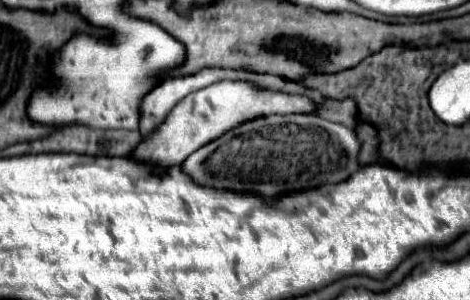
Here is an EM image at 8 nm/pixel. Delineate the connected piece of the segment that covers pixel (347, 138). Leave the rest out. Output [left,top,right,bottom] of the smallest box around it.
[184,115,360,197]

